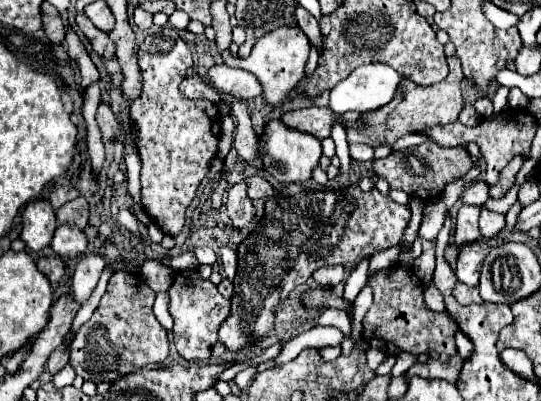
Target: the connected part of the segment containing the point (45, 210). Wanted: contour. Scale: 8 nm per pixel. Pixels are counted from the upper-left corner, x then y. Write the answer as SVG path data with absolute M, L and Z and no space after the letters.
M35 200L23 210L23 232L21 240L33 252L41 252L53 240L57 230L55 210L49 200Z

